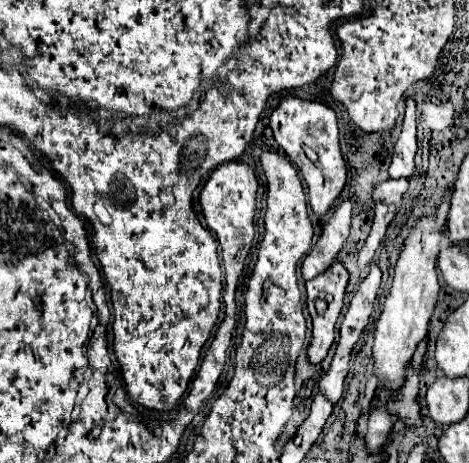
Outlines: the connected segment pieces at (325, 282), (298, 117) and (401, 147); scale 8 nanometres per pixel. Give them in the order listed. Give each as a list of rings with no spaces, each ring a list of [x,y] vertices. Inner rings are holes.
[[[333,262],[331,268],[327,268],[323,274],[319,274],[317,278],[313,278],[305,284],[305,288],[307,288],[307,308],[309,308],[309,314],[311,314],[311,320],[313,320],[313,336],[311,336],[311,344],[307,348],[307,360],[313,366],[319,366],[325,360],[325,356],[327,356],[331,344],[333,344],[335,322],[337,322],[339,312],[343,308],[347,280],[349,280],[347,270],[339,262]]]
[[[287,96],[273,110],[269,126],[273,130],[273,138],[277,140],[277,144],[285,150],[285,154],[303,174],[309,188],[311,210],[317,216],[327,214],[327,210],[333,206],[333,202],[337,200],[347,182],[347,168],[339,148],[339,130],[335,112],[321,102],[309,102]]]
[[[413,98],[407,100],[407,110],[403,118],[403,130],[399,140],[395,142],[393,162],[389,166],[391,178],[409,178],[413,174],[413,158],[417,152],[417,124],[415,124],[415,102]]]

